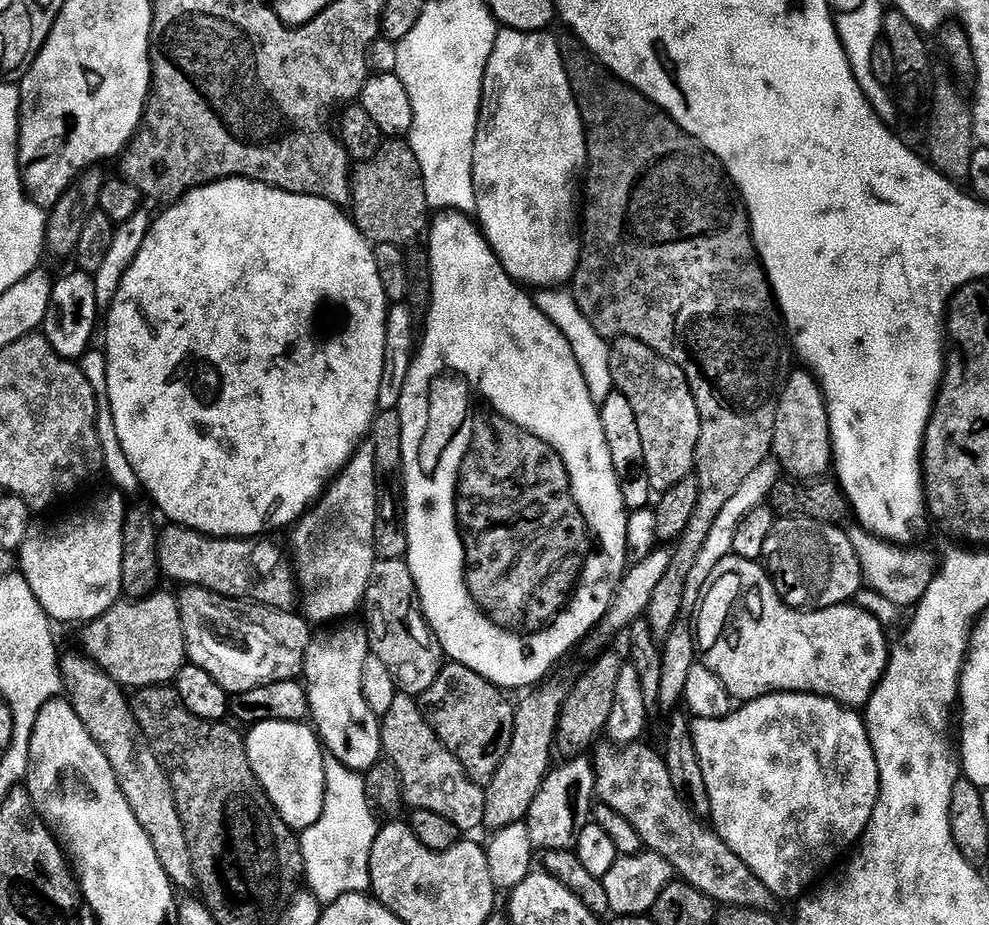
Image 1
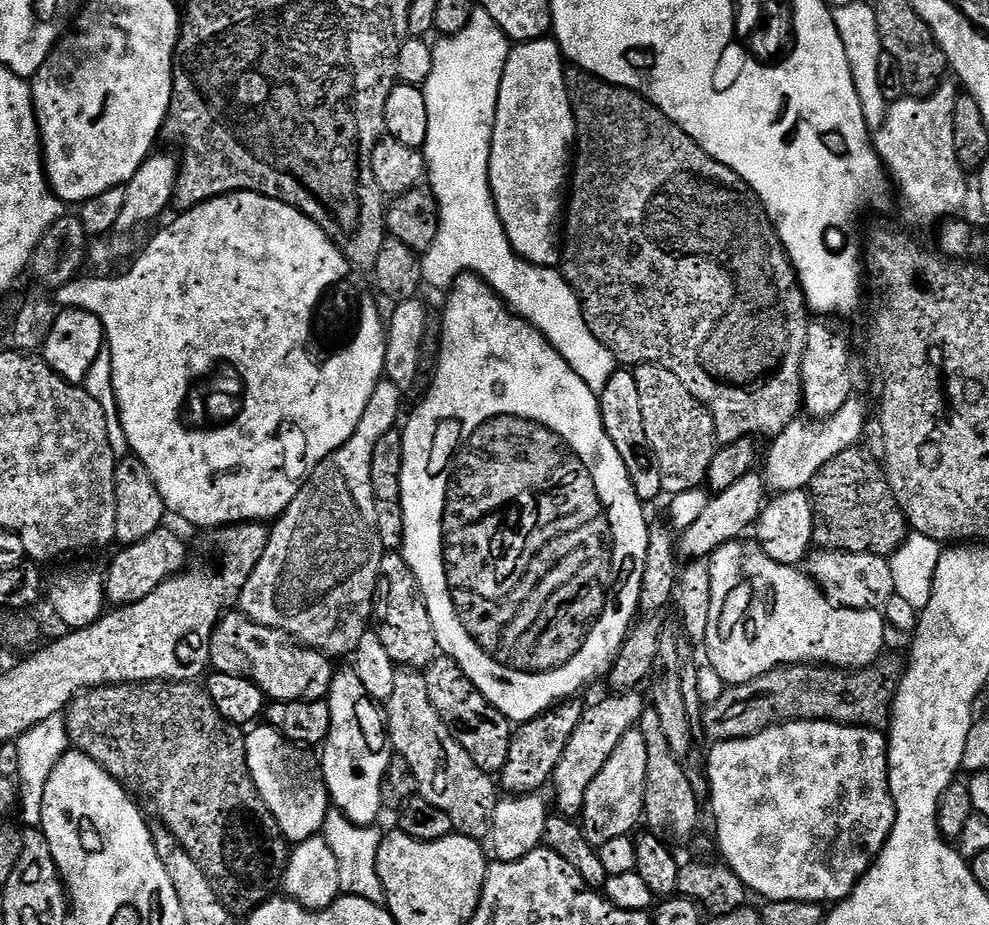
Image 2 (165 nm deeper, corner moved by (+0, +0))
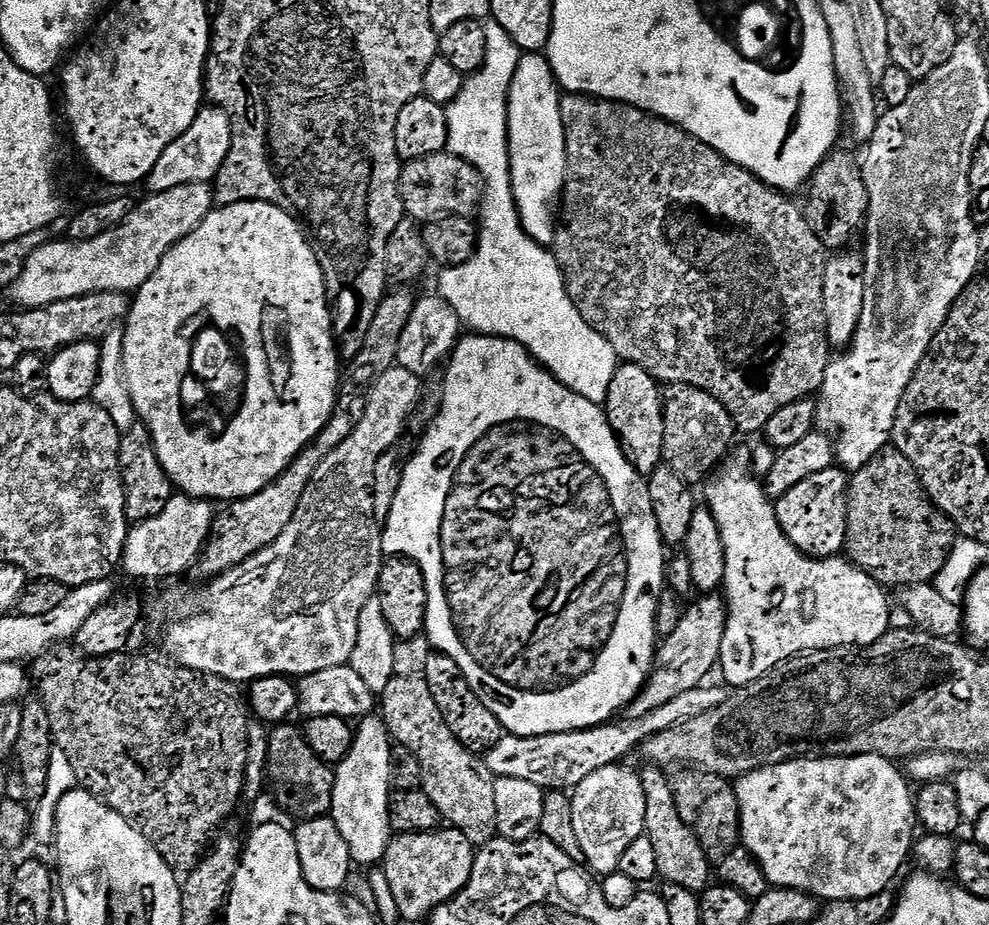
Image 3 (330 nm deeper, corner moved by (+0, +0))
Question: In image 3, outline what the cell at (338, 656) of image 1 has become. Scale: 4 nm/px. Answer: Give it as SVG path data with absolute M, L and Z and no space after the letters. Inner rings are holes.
M379 715L365 716L355 725L350 754L340 764L335 765L334 775L334 798L332 799L332 810L330 817L347 842L351 858L355 865L370 864L377 865L384 859L385 852L389 848L389 842L394 833L390 826L390 806L388 800L392 797L392 750L394 741L388 734L388 727L384 725Z

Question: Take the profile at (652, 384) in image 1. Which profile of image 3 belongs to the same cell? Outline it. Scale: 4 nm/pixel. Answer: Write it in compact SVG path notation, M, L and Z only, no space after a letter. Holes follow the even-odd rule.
M670 384L663 389L664 459L663 463L690 486L703 485L716 470L716 465L733 447L732 435L738 429L730 414L710 394L685 384Z

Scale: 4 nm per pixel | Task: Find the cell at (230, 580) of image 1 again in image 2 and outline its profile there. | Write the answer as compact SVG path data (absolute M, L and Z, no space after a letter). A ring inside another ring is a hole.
M161 526L154 530L154 534L142 538L142 542L121 547L119 551L113 558L112 565L106 568L104 577L104 594L107 603L112 606L133 604L146 598L146 594L158 590L162 582L184 571L190 559L189 545L187 548L180 541L179 534L171 532L168 526Z

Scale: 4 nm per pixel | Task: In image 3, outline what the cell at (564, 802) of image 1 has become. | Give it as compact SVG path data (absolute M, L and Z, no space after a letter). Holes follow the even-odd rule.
M704 594L684 609L682 622L674 629L674 634L663 637L656 654L654 671L648 678L647 684L628 705L626 712L629 717L650 714L658 710L666 702L673 701L678 694L694 690L705 683L704 680L711 672L717 671L722 654L722 640L726 634L728 609L723 595ZM696 600L696 601L695 601Z

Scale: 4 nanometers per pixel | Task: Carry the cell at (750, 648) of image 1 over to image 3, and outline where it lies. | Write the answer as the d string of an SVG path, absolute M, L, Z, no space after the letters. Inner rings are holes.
M733 447L728 455L716 465L715 472L702 485L702 491L704 491L704 496L702 492L703 503L713 514L714 521L718 524L718 530L721 531L722 544L725 547L726 568L722 595L728 609L728 621L726 622L726 634L722 640L722 654L720 655L718 672L719 675L724 675L725 681L723 680L723 683L732 690L747 688L748 685L758 682L762 677L768 675L769 672L797 656L803 656L810 652L820 652L823 648L865 648L881 640L890 631L890 623L888 624L889 593L885 591L873 576L869 576L868 573L863 572L855 564L844 558L817 560L815 556L802 554L792 545L790 538L786 538L786 534L782 534L782 526L778 526L776 505L773 497L768 495L765 485L753 475L751 456L751 447Z

